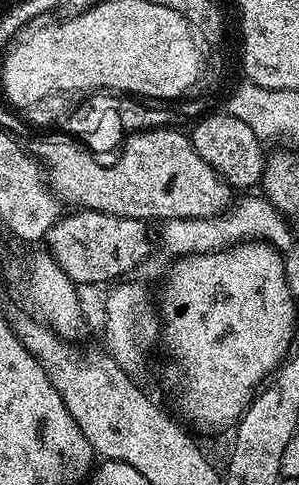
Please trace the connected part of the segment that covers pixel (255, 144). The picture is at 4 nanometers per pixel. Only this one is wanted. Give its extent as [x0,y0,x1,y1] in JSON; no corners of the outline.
[189,112,264,191]

